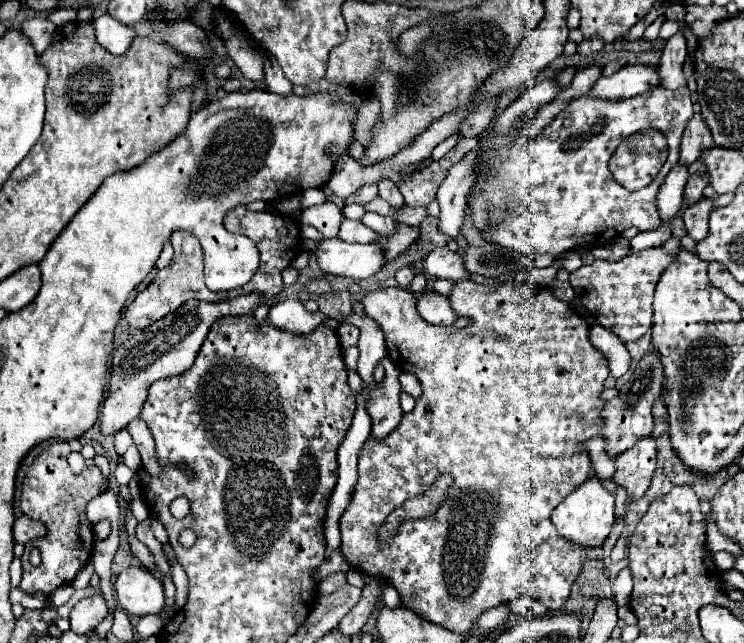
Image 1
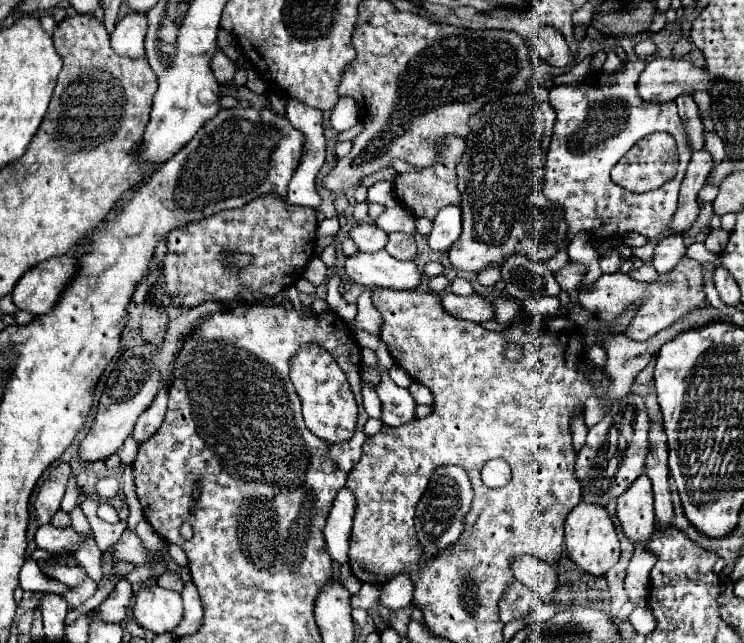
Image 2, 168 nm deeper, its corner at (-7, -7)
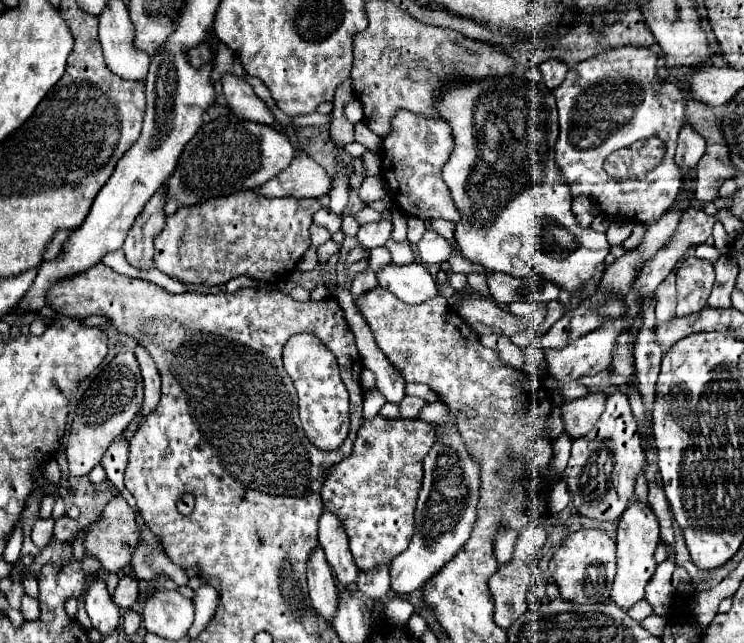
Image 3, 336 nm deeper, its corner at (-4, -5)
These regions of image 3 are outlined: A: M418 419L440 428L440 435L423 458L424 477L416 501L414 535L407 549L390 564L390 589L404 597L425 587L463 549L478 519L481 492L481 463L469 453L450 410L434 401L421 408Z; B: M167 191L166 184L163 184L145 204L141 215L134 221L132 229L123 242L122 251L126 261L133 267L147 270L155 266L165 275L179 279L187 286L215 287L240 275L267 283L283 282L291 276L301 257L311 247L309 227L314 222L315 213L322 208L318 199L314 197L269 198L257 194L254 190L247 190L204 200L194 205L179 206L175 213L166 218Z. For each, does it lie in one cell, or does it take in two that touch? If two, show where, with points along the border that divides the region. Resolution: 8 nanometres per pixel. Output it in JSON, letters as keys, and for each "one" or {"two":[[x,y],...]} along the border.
{"A":"one","B":{"two":[[166,218],[164,224],[152,239],[154,265]]}}

